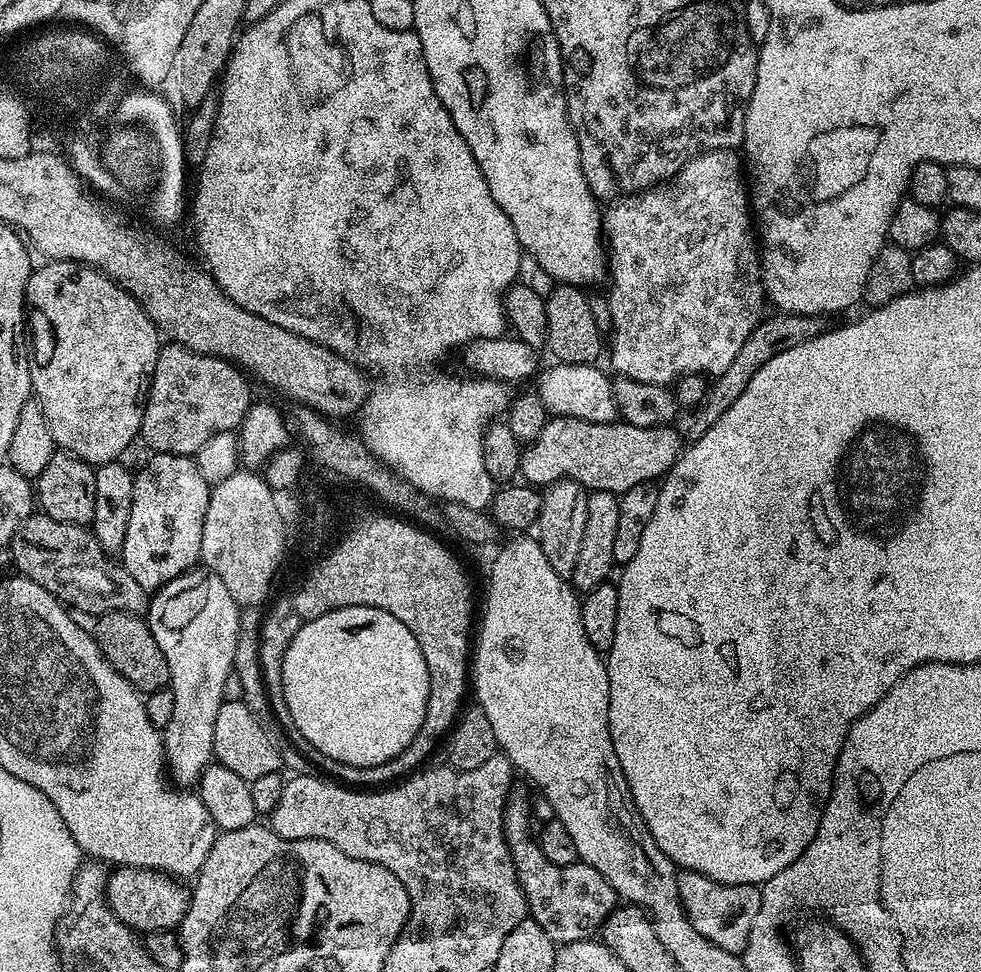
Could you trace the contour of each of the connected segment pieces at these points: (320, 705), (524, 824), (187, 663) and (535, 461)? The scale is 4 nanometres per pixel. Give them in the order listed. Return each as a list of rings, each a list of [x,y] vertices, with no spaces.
[[[350,606],[303,621],[294,640],[290,642],[289,649],[286,650],[285,661],[282,665],[282,686],[286,706],[290,706],[292,728],[300,731],[301,738],[305,740],[303,743],[307,747],[322,750],[322,754],[326,754],[326,758],[334,758],[337,764],[369,768],[378,766],[387,760],[393,760],[416,739],[418,730],[426,718],[426,698],[430,694],[430,674],[426,666],[426,658],[420,649],[420,643],[416,641],[414,634],[410,634],[410,630],[406,630],[406,626],[402,626],[402,622],[398,622],[398,618],[394,618],[394,614],[386,614],[386,610],[378,610],[370,606]]]
[[[513,793],[504,806],[503,830],[507,840],[512,863],[516,868],[516,881],[522,886],[524,897],[528,903],[528,916],[557,945],[591,940],[599,933],[604,919],[618,907],[615,890],[594,870],[594,866],[577,862],[570,866],[556,866],[550,862],[540,849],[539,843],[528,842],[526,832],[530,824],[530,802],[524,797]]]
[[[203,566],[190,568],[178,578],[166,582],[161,588],[155,589],[148,601],[148,629],[152,631],[154,642],[158,642],[166,658],[168,680],[174,694],[174,715],[171,716],[168,727],[163,729],[162,735],[166,768],[177,785],[195,785],[213,759],[214,718],[218,718],[218,710],[224,705],[224,683],[233,672],[241,609],[241,605],[230,598],[230,590],[226,590],[222,578]]]
[[[552,416],[542,434],[538,434],[538,438],[523,449],[519,475],[525,476],[523,479],[532,486],[547,486],[566,477],[576,480],[586,490],[622,494],[630,490],[630,486],[638,486],[647,480],[659,481],[676,465],[682,443],[680,444],[680,436],[674,429],[672,426],[643,428],[623,422],[599,424],[573,416]]]

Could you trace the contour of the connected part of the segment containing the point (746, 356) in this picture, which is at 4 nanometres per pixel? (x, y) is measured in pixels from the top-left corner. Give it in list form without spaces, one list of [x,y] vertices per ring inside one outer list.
[[[793,312],[775,315],[765,315],[760,325],[750,334],[750,338],[746,338],[742,350],[738,350],[734,362],[726,366],[721,376],[715,377],[713,384],[716,385],[707,389],[702,403],[695,409],[697,412],[692,420],[691,433],[693,437],[706,434],[706,430],[710,430],[710,426],[714,426],[714,422],[718,422],[718,418],[722,418],[722,414],[726,414],[726,410],[734,406],[734,398],[738,398],[738,394],[746,390],[746,382],[750,382],[750,378],[754,378],[754,374],[758,374],[758,370],[762,370],[762,366],[766,366],[766,362],[770,362],[774,354],[782,354],[782,350],[790,350],[790,346],[802,346],[802,342],[810,342],[810,338],[820,335],[826,328],[825,321],[819,316],[799,316]]]

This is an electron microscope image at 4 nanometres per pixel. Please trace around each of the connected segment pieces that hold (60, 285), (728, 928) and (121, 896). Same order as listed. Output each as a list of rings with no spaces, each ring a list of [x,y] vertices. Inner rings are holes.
[[[49,259],[48,264],[44,264],[35,269],[32,275],[28,277],[28,286],[26,289],[26,300],[29,305],[32,304],[48,319],[48,324],[52,327],[52,336],[56,341],[52,344],[52,357],[44,364],[44,369],[33,371],[32,373],[32,391],[35,399],[39,400],[42,410],[46,414],[46,422],[50,426],[50,434],[54,438],[57,449],[69,452],[72,456],[77,456],[79,460],[84,460],[87,464],[99,466],[102,464],[111,464],[119,461],[120,456],[132,443],[137,443],[140,434],[140,423],[144,417],[144,406],[148,394],[148,385],[152,383],[152,375],[158,362],[158,354],[162,347],[162,333],[156,327],[146,314],[146,310],[135,298],[121,288],[116,281],[111,280],[104,275],[99,268],[92,267],[91,264],[79,264],[76,260],[54,260]]]
[[[689,868],[677,871],[676,881],[678,898],[690,918],[690,926],[694,926],[702,938],[710,938],[714,946],[722,946],[727,952],[743,953],[750,942],[750,930],[754,930],[754,918],[758,918],[760,888],[754,884],[714,882],[714,878],[706,878],[706,874],[698,874]]]
[[[117,867],[109,875],[106,899],[112,913],[137,934],[179,929],[190,903],[190,892],[179,879],[152,868]]]

